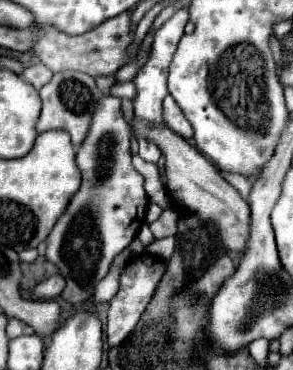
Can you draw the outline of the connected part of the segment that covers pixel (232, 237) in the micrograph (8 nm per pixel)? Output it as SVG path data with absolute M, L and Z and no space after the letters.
M134 118L132 120L134 136L146 138L152 144L156 144L164 158L166 158L166 188L170 194L170 200L178 204L182 210L198 214L202 220L212 220L218 226L218 232L222 236L224 250L236 250L242 252L248 240L248 226L250 226L250 208L246 200L238 194L236 188L232 188L222 176L216 166L212 166L188 140L172 132L168 126L152 126L144 120Z

